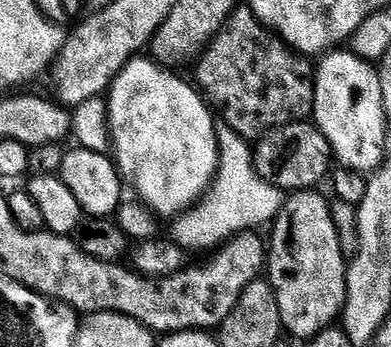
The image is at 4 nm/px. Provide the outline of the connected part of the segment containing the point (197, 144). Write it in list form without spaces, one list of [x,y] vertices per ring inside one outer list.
[[[135,58],[129,60],[124,66],[124,70],[120,70],[120,74],[115,78],[114,83],[108,89],[108,97],[110,96],[110,112],[108,111],[108,131],[112,141],[112,156],[116,161],[119,173],[127,185],[130,184],[138,191],[137,199],[145,204],[151,212],[159,217],[170,216],[177,217],[179,214],[185,213],[187,210],[193,209],[205,197],[209,187],[214,183],[214,177],[218,174],[218,128],[215,113],[212,111],[211,105],[204,99],[203,93],[198,92],[186,80],[181,80],[174,72],[169,72],[169,67],[163,66],[159,61],[153,58]]]

